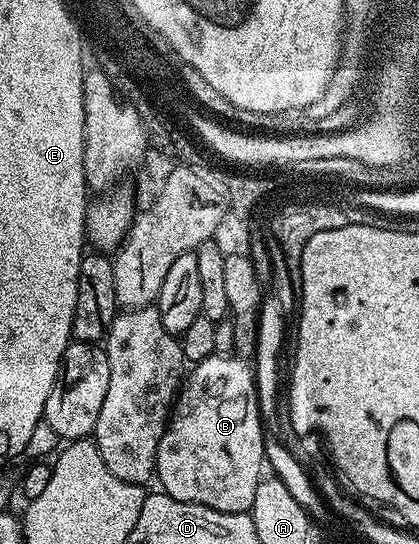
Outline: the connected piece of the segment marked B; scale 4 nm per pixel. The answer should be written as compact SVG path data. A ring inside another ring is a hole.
M214 354L208 356L205 360L200 360L198 364L192 365L191 371L188 373L187 379L184 381L183 387L179 392L179 399L176 401L175 407L172 409L169 422L165 425L165 433L157 447L157 470L155 480L160 491L165 492L171 498L175 498L179 502L191 502L199 506L207 506L211 510L219 510L220 512L248 512L251 502L255 502L255 486L259 486L259 482L263 479L263 471L261 472L261 464L266 463L265 458L265 441L267 433L261 426L260 410L255 403L254 391L254 365L247 362L238 354Z

